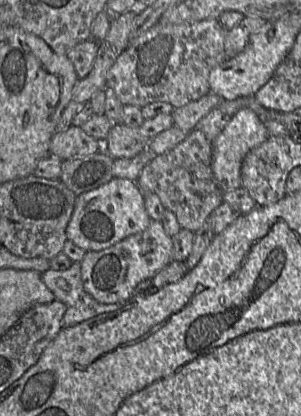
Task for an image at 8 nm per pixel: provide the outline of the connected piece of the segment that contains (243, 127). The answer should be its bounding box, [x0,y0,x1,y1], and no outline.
[212,109,269,191]

